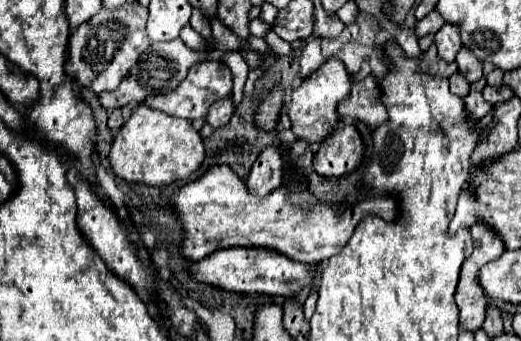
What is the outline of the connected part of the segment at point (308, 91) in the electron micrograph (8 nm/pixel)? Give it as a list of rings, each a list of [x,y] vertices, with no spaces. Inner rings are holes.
[[[330,57],[308,79],[304,79],[296,89],[292,89],[286,113],[292,121],[292,131],[296,133],[296,137],[304,139],[308,145],[322,143],[336,129],[336,123],[338,123],[336,103],[350,93],[348,91],[350,87],[352,87],[352,81],[344,63],[336,57]]]

